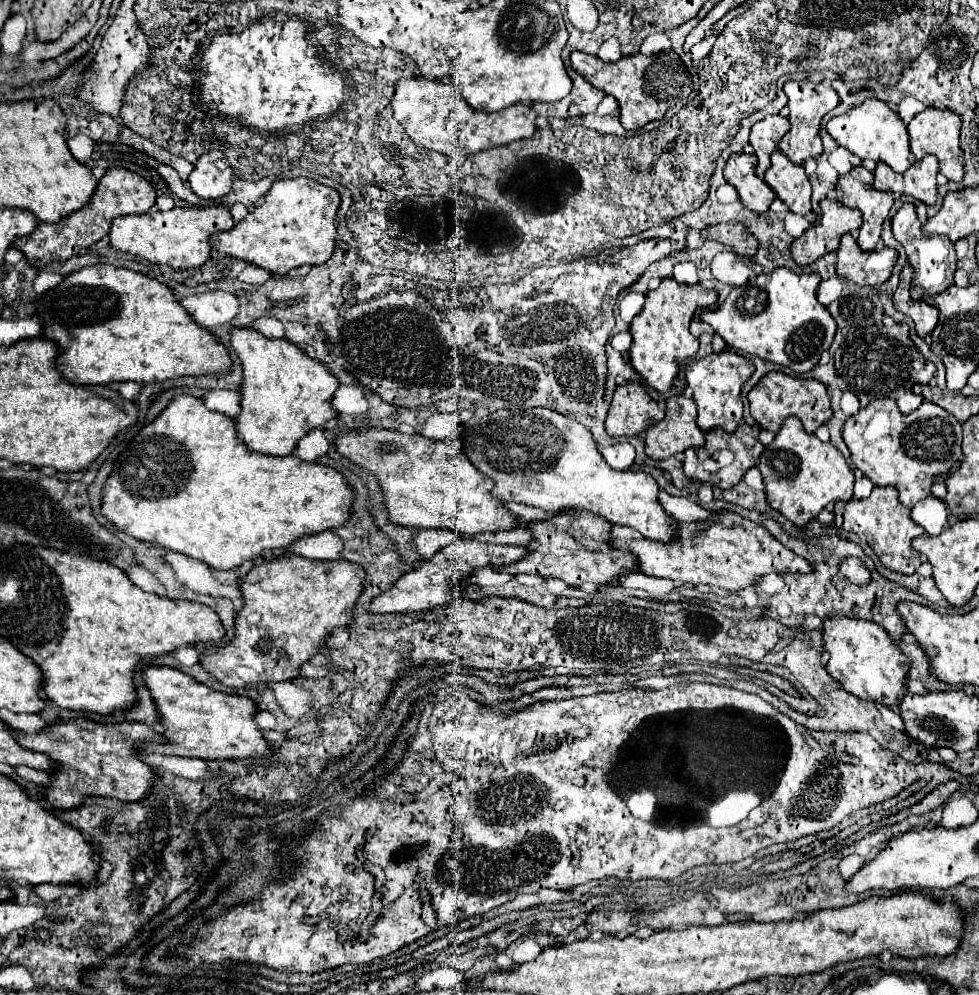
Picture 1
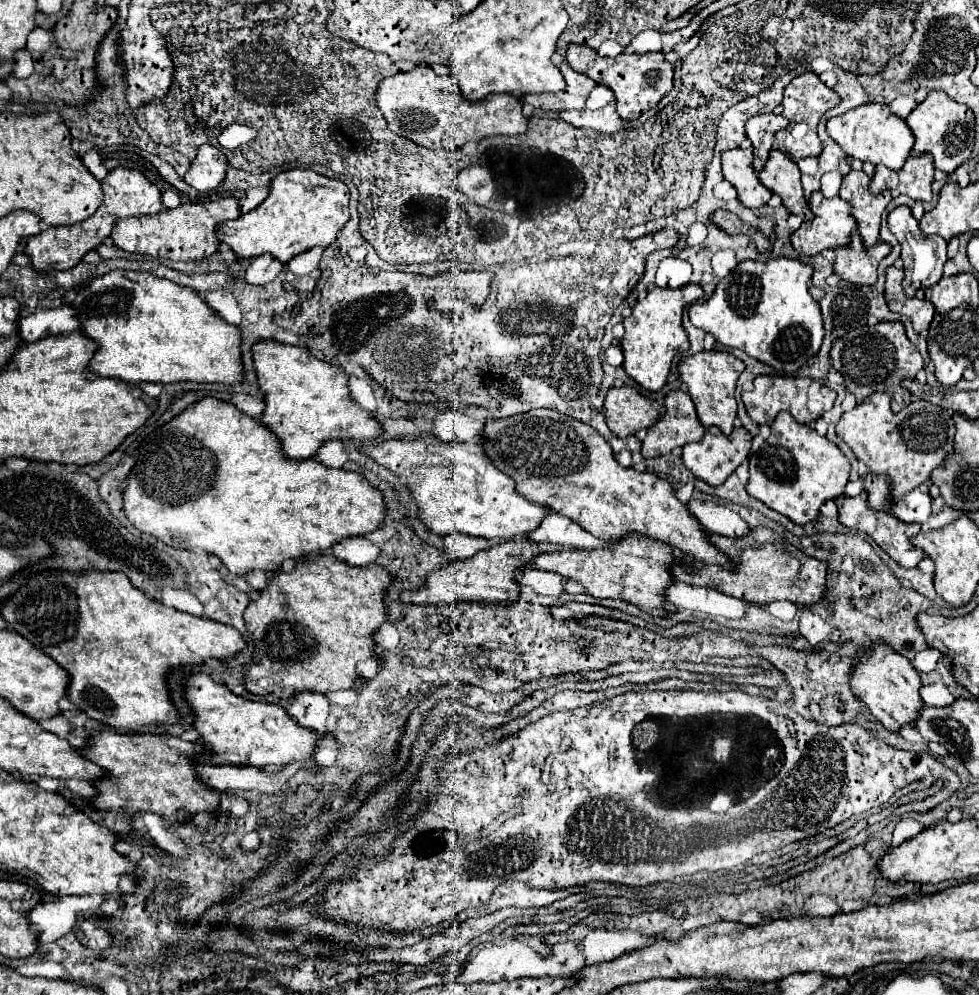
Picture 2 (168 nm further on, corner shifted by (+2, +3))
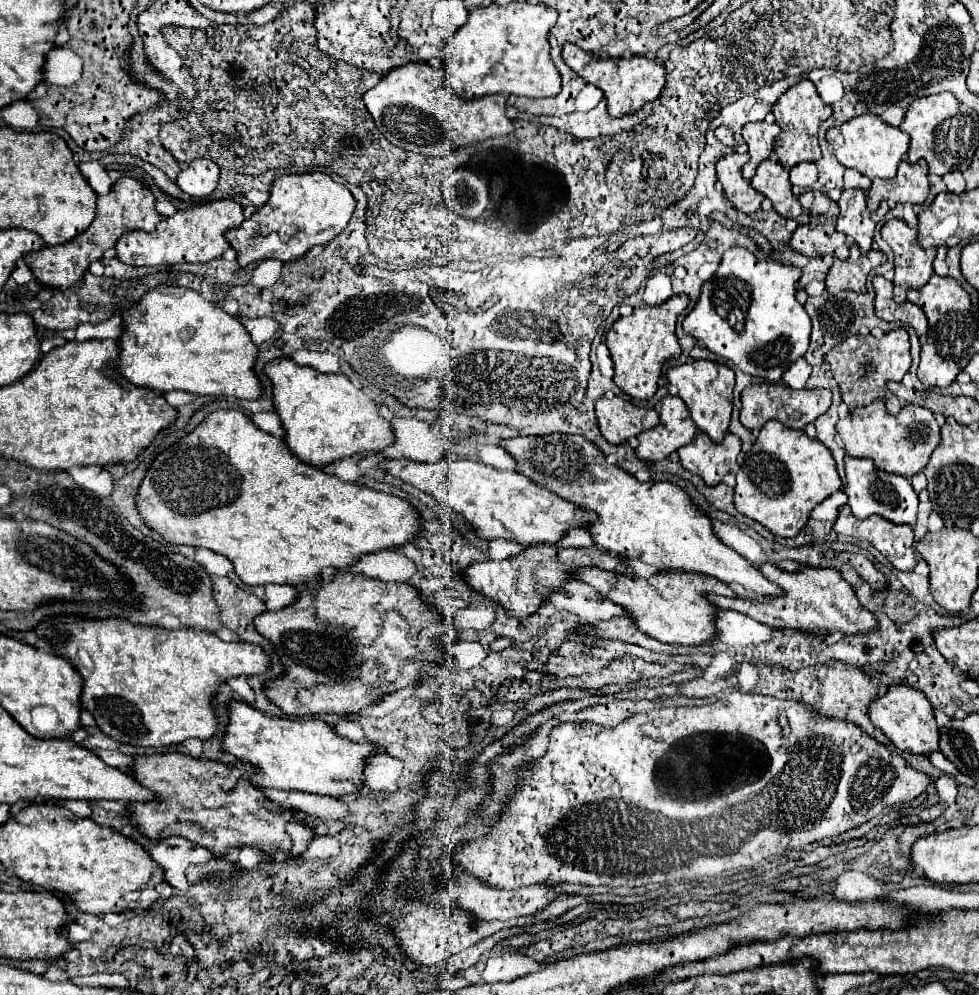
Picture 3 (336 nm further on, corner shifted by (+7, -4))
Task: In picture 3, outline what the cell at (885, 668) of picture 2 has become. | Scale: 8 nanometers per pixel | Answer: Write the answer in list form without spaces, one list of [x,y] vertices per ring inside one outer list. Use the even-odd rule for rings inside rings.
[[[890,685],[884,695],[878,695],[868,705],[868,717],[900,751],[908,751],[914,755],[928,755],[930,751],[938,751],[938,725],[934,721],[932,705],[926,695],[908,685]]]

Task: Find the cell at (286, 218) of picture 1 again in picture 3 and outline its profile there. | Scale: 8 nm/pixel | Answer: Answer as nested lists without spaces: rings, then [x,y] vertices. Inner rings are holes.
[[[326,173],[304,175],[278,175],[270,189],[270,199],[240,227],[226,231],[226,241],[236,251],[236,261],[246,267],[248,263],[262,259],[278,259],[282,263],[294,261],[316,245],[328,245],[348,225],[354,211],[352,193],[332,181]]]

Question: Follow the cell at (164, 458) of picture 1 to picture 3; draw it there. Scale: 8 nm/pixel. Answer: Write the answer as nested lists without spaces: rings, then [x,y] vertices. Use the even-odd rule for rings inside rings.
[[[218,409],[206,415],[192,433],[154,457],[138,487],[136,509],[166,543],[206,547],[224,555],[246,585],[310,583],[328,567],[344,571],[360,555],[404,545],[420,531],[418,513],[410,503],[358,483],[346,483],[298,461],[282,439],[258,429],[238,409]]]

